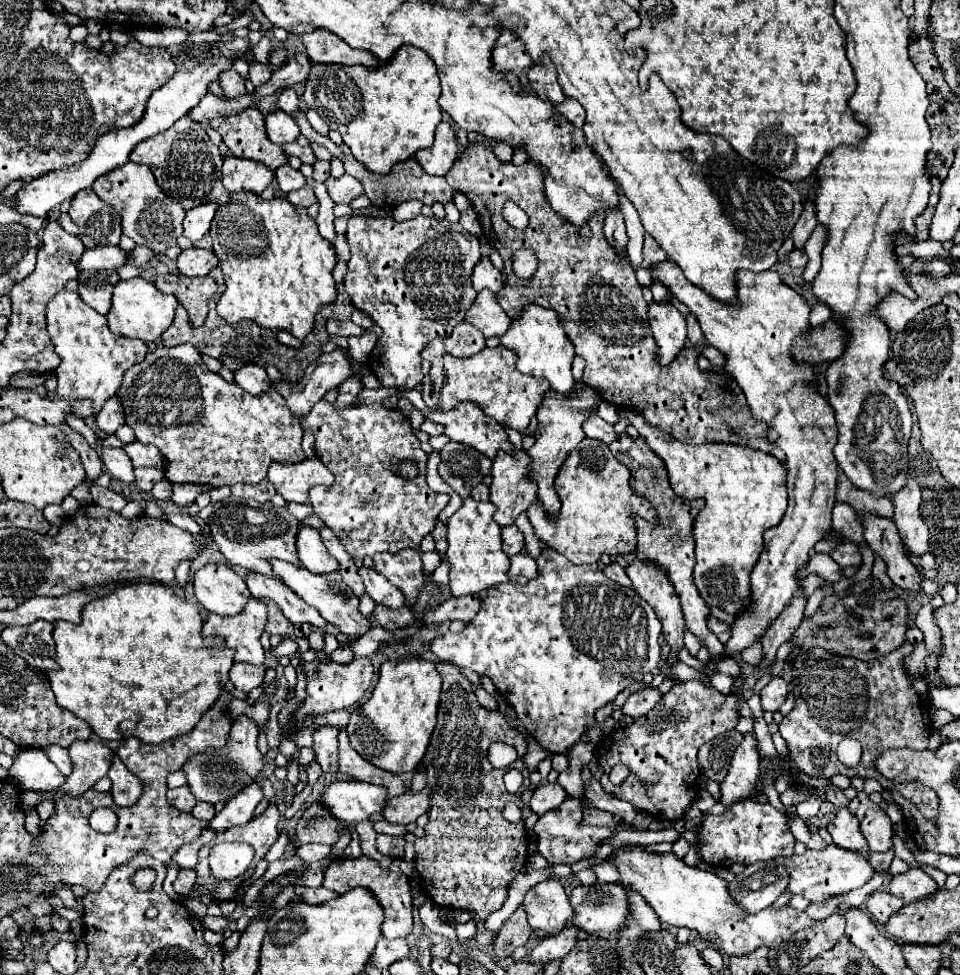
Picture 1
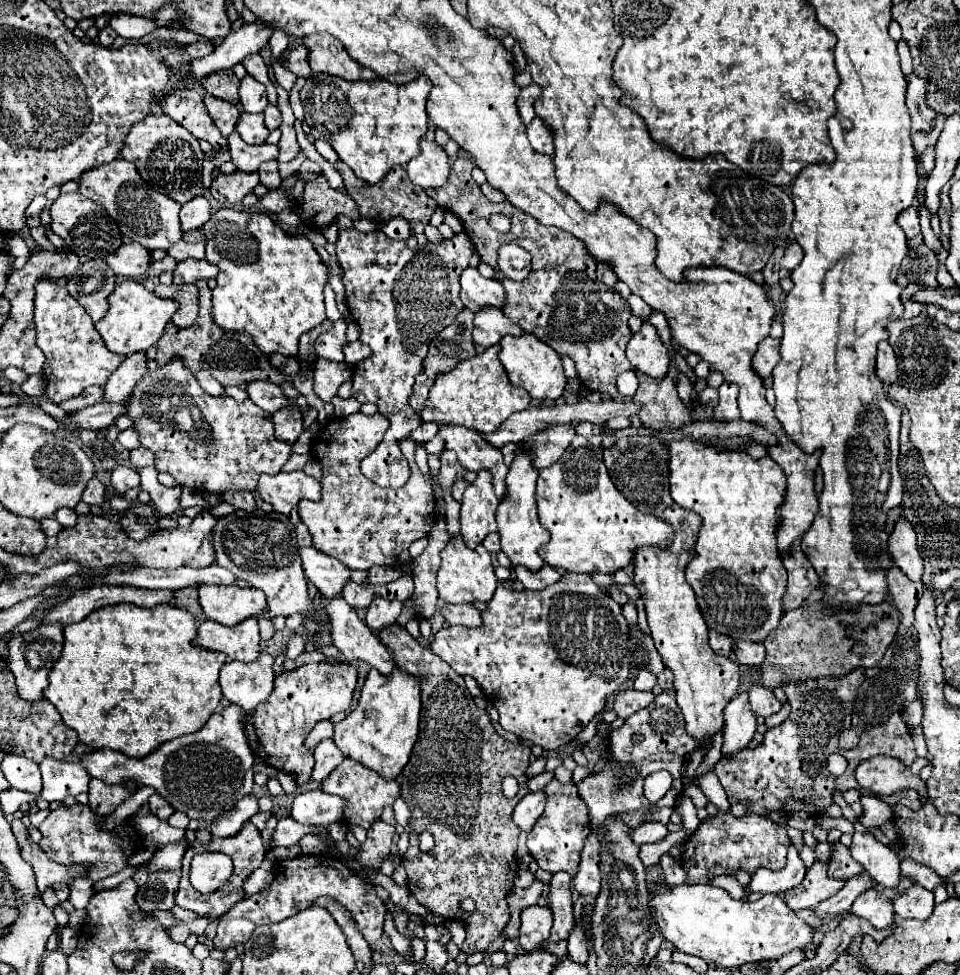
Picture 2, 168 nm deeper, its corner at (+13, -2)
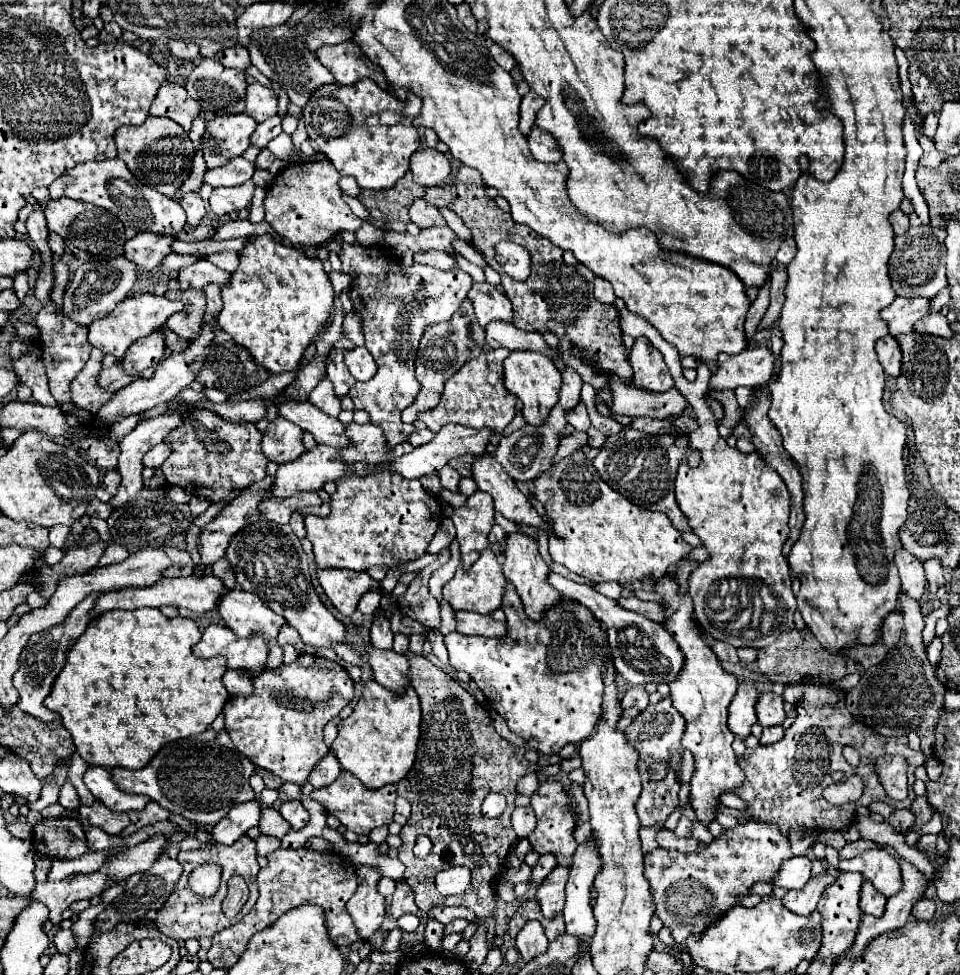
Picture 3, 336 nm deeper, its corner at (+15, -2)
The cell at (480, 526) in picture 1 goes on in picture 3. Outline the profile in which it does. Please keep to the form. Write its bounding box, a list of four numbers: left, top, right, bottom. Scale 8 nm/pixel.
[444,549,506,615]

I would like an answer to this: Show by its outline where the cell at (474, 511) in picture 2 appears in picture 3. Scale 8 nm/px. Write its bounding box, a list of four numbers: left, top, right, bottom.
[450,491,494,569]

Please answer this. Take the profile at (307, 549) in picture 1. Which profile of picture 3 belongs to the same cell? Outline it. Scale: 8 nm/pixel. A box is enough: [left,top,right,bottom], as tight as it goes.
[318,569,380,615]

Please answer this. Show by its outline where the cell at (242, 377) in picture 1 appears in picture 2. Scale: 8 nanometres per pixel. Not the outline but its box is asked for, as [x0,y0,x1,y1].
[244,381,288,413]

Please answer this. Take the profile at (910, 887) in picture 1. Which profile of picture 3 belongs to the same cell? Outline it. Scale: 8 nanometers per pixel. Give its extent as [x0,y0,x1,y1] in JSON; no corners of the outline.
[912,899,936,921]

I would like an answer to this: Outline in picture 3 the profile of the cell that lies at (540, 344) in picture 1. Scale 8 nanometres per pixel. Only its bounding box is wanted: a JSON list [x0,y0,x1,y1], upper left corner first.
[504,351,562,425]

